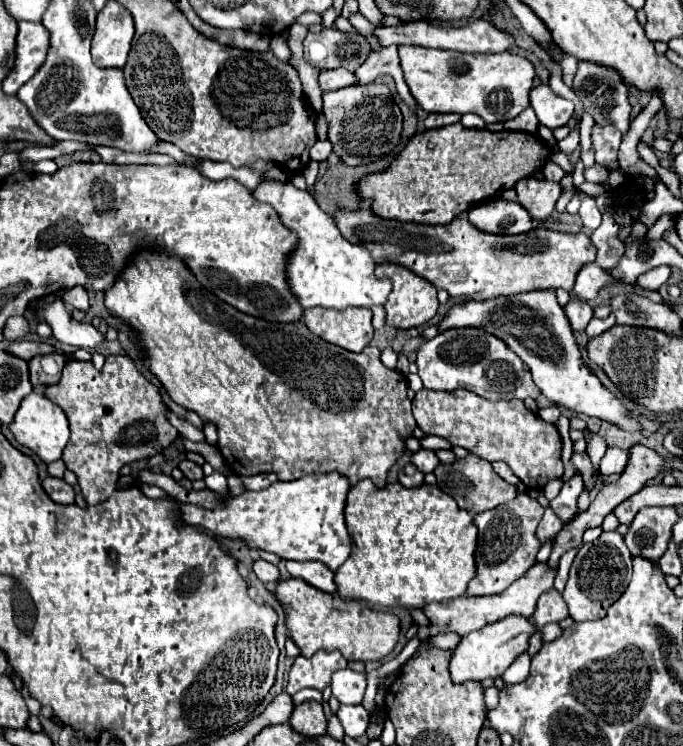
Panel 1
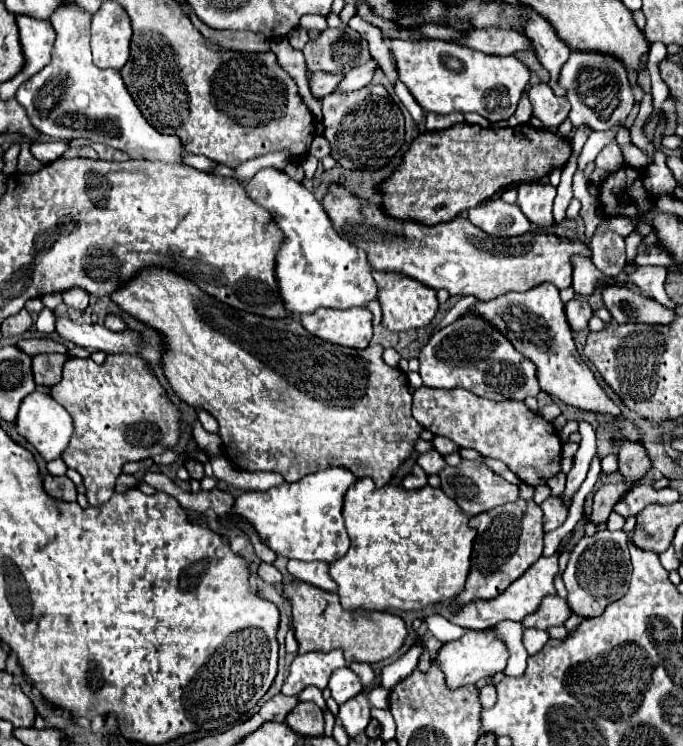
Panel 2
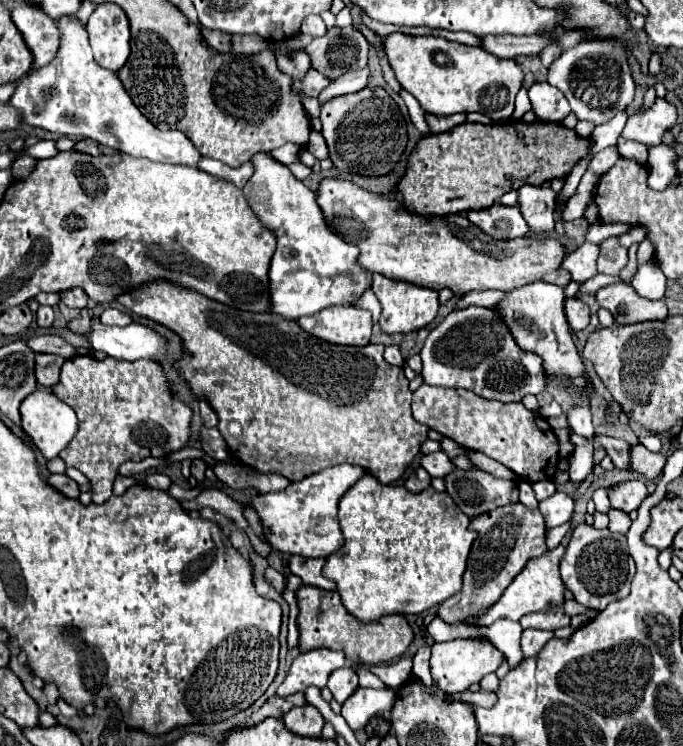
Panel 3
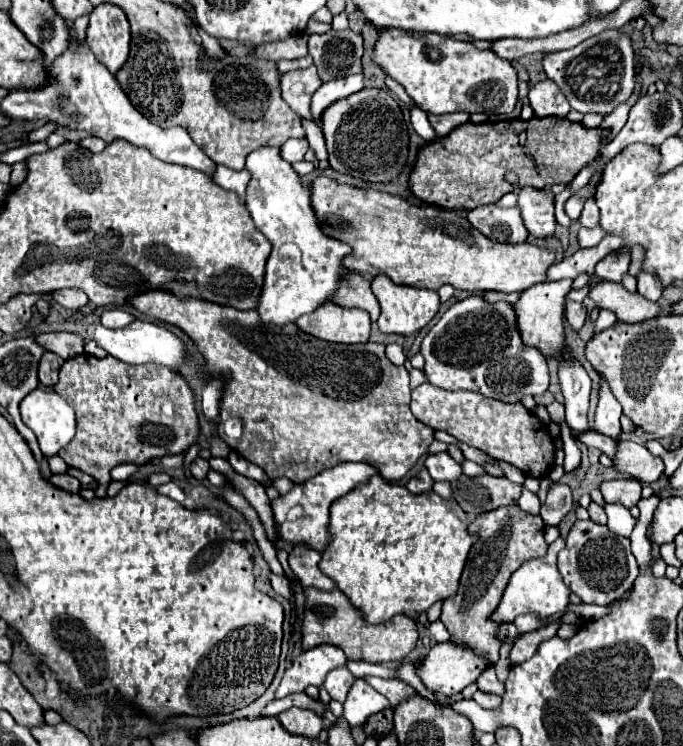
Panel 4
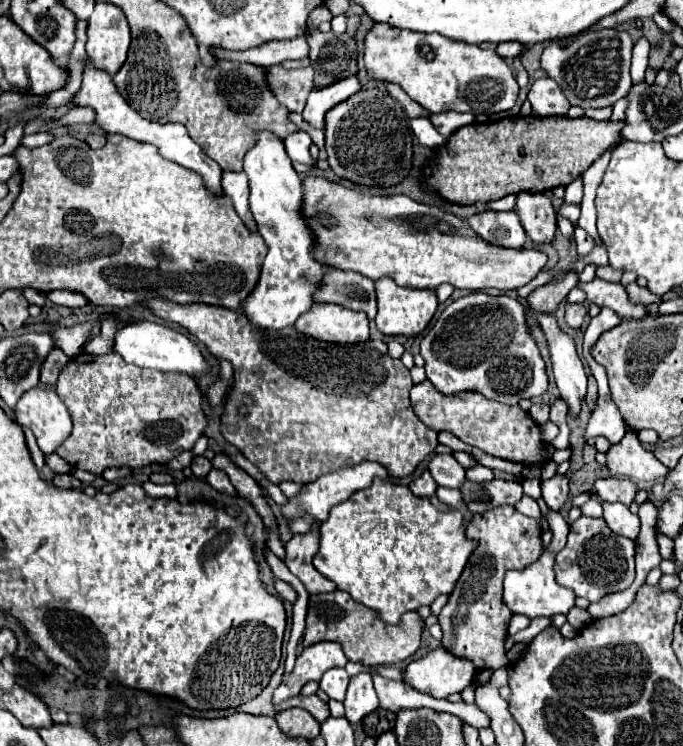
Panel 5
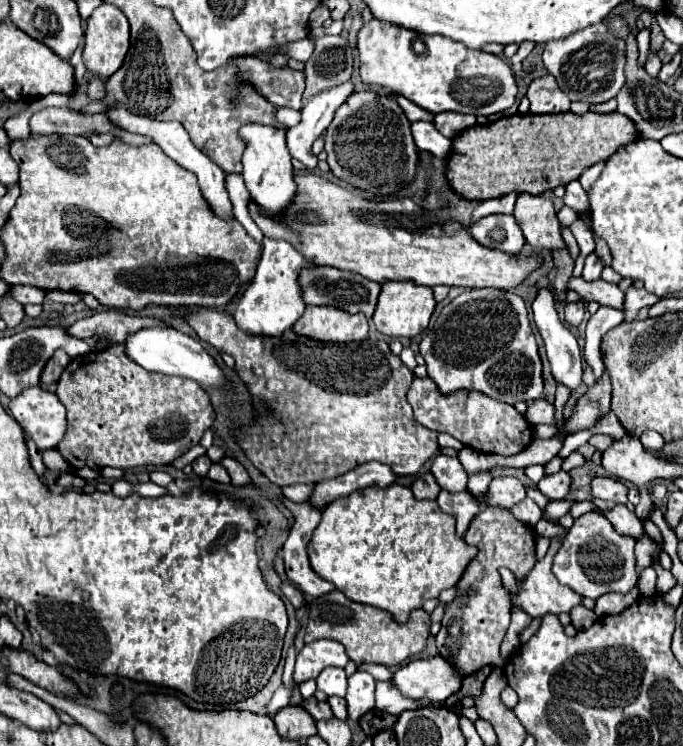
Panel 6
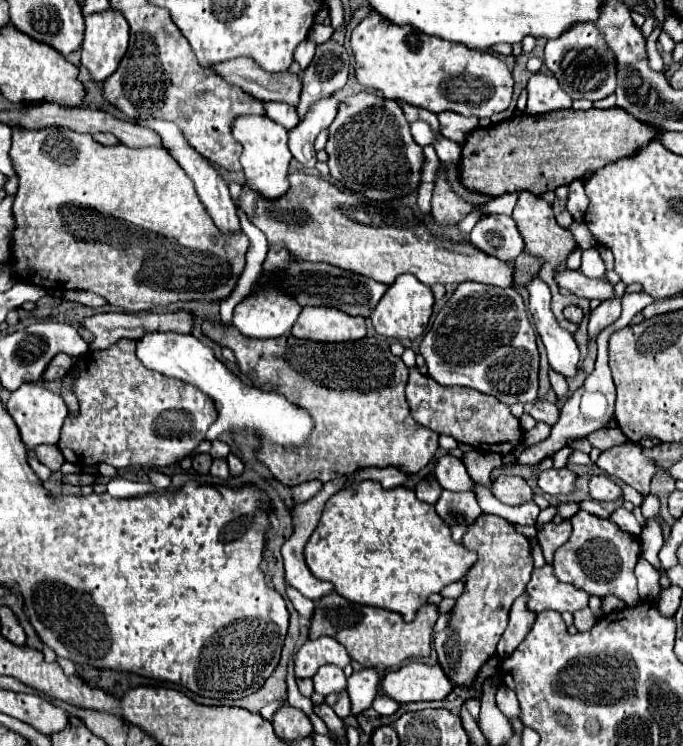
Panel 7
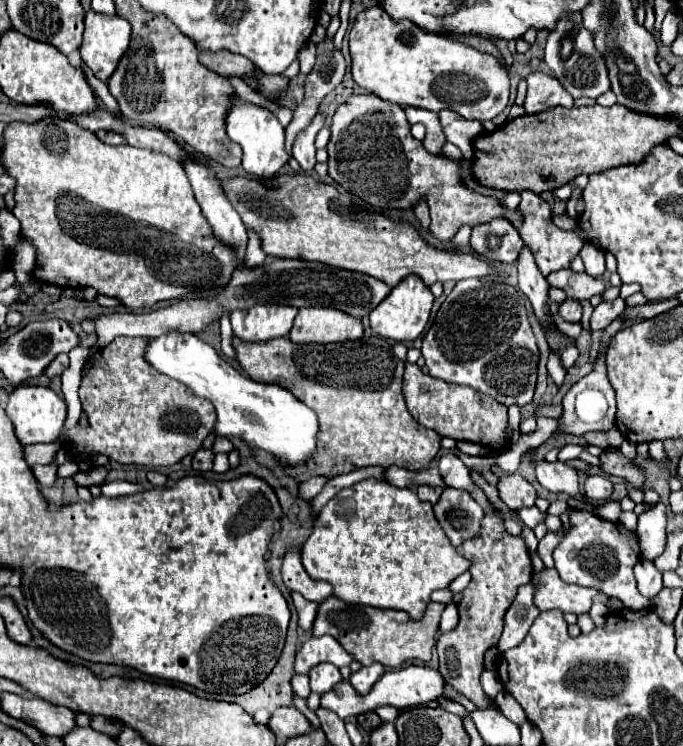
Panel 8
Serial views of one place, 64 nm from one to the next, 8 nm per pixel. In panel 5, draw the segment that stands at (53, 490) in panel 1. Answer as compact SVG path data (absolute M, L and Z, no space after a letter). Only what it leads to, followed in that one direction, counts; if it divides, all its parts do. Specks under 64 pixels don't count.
M56 474L52 482L58 488L70 488L70 490L80 490L82 488L82 482L76 480L72 474Z

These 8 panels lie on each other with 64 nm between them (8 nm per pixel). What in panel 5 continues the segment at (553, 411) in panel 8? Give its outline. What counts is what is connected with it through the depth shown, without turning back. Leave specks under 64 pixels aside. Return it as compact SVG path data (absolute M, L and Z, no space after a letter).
M534 402L532 408L528 410L530 416L538 422L538 424L546 424L548 422L548 412L550 412L550 406L544 404L544 402Z

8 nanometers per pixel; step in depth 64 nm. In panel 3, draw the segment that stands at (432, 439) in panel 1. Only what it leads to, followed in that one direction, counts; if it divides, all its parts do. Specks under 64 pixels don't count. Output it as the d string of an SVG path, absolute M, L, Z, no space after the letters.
M442 438L440 440L440 450L444 452L444 454L448 454L450 458L454 458L454 456L458 456L458 454L464 454L464 448L460 448L454 440L450 440L450 438Z

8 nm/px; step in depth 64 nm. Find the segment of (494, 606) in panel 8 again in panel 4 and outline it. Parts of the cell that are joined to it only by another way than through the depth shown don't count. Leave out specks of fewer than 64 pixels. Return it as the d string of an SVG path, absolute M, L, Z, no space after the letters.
M502 506L492 512L484 512L474 518L468 526L468 532L478 540L474 542L456 596L442 602L440 620L452 632L452 642L470 646L472 650L484 654L492 664L498 660L500 642L496 640L498 622L492 622L490 616L500 604L500 596L510 580L510 576L524 564L524 560L544 556L548 544L544 540L544 522L540 516L520 510L520 506Z

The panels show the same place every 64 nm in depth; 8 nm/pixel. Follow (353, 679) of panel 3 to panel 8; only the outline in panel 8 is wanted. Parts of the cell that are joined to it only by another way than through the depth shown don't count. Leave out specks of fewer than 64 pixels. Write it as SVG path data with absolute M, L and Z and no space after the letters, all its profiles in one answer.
M318 664L318 666L312 668L312 672L310 672L312 692L318 692L318 694L330 692L340 680L342 680L342 674L340 674L340 670L338 670L336 666L332 666L332 664Z

